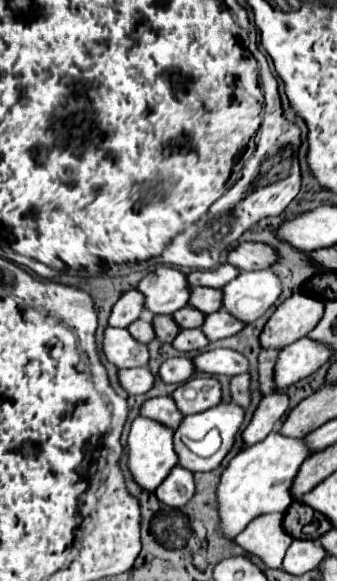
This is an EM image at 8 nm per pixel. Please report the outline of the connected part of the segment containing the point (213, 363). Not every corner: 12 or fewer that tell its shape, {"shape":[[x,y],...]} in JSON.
{"shape":[[227,348],[193,358],[197,372],[237,376],[249,372],[249,360]]}

